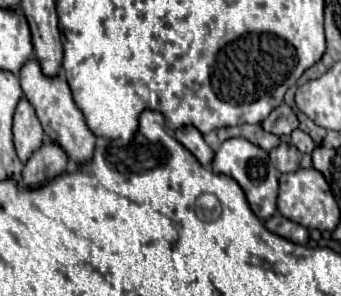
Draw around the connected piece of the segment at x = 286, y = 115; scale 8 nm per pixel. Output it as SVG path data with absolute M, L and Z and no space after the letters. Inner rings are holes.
M283 103L283 105L279 105L279 107L261 123L261 127L263 127L263 131L267 131L267 133L275 133L275 135L283 137L283 135L291 135L291 131L299 127L299 119L297 119L297 115L293 113L293 109Z

